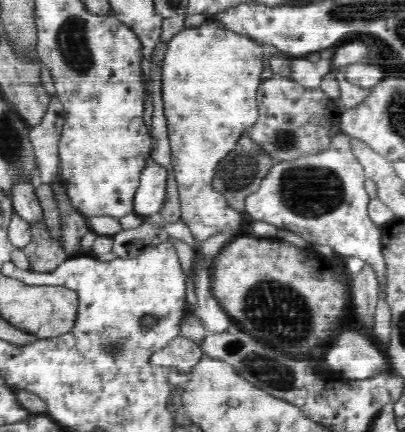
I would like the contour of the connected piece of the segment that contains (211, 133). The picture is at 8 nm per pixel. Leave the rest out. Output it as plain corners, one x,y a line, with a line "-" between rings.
207,20
197,27
184,28
167,43
161,68
161,94
172,149
171,164
178,185
181,221
188,225
198,242
224,229
237,230
242,222
241,212
228,206
222,194
213,189
212,181
220,160
234,151
240,136
248,132
259,117
256,95
263,80
260,74
264,70
264,59
270,55
290,57
271,44
260,46
255,39
228,30
219,20

